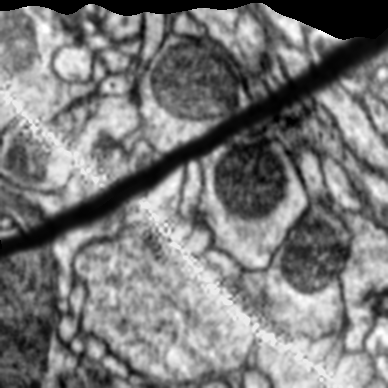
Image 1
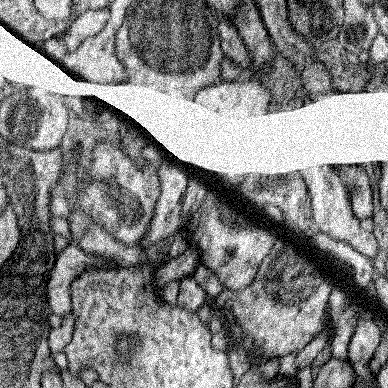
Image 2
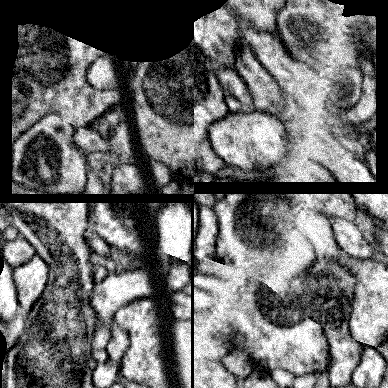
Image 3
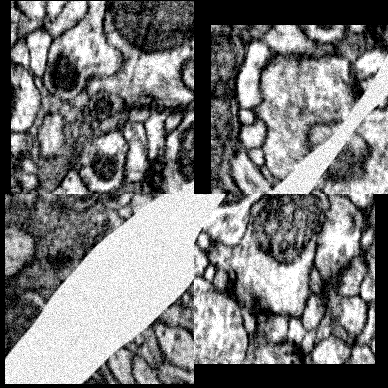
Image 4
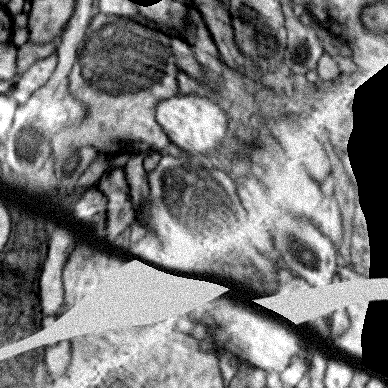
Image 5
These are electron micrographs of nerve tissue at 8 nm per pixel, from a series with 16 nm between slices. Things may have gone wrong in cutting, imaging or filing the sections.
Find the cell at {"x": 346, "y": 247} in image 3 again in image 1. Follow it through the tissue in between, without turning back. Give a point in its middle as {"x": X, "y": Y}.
{"x": 342, "y": 192}

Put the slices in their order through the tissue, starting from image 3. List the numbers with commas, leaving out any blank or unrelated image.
3, 1, 2, 5, 4

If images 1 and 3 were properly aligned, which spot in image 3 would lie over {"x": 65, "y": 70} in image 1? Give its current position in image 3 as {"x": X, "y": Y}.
{"x": 98, "y": 79}

